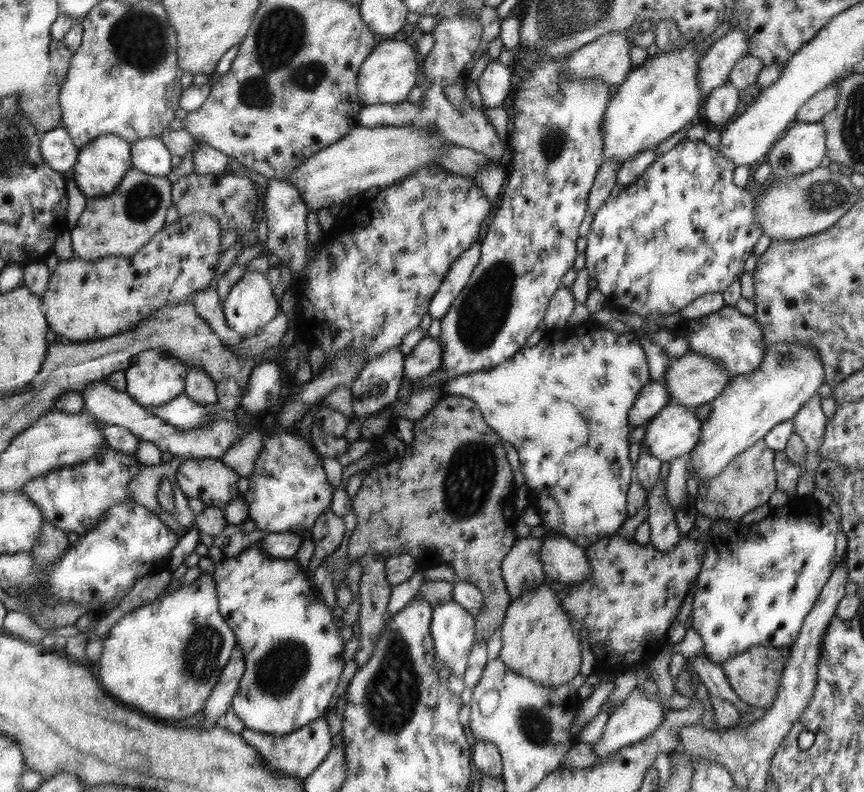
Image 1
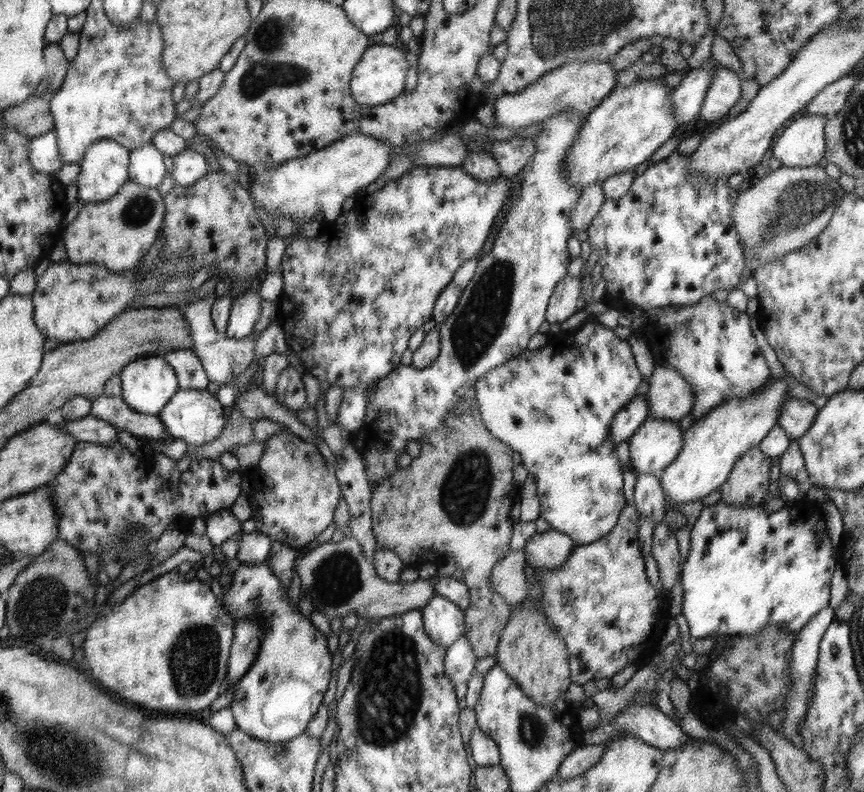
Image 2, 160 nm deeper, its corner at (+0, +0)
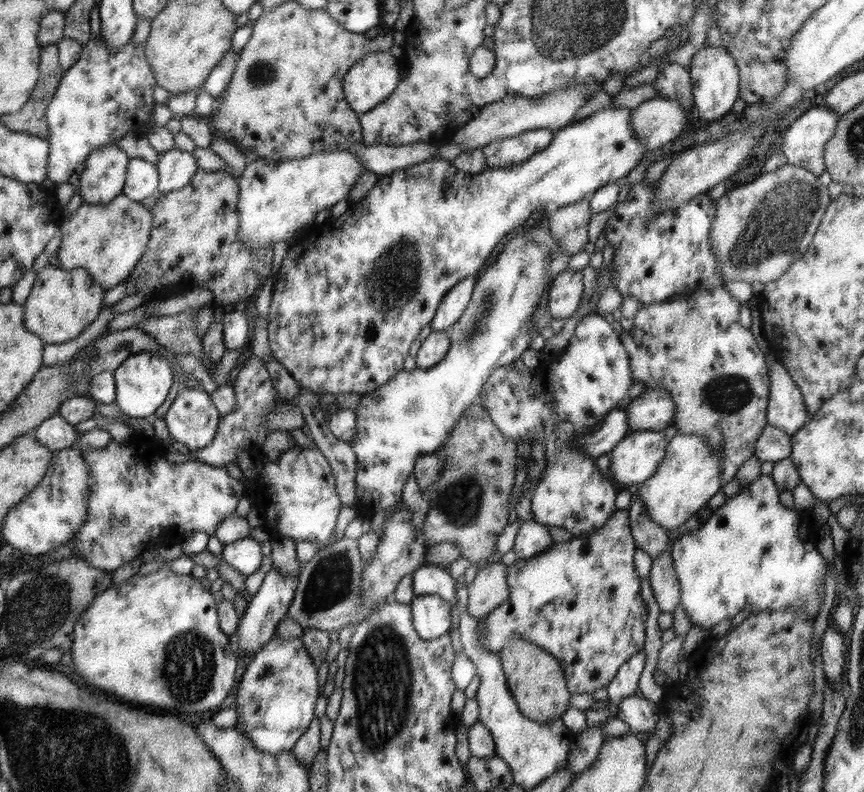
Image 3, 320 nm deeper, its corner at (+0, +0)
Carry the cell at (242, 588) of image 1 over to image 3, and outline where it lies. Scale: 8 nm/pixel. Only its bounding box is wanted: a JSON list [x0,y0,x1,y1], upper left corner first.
[234,637,318,754]

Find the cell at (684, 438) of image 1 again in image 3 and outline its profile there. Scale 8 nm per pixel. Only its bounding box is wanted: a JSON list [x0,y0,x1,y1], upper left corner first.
[610,430,666,489]

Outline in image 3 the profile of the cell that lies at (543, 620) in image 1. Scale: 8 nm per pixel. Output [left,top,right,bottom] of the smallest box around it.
[498,638,570,724]

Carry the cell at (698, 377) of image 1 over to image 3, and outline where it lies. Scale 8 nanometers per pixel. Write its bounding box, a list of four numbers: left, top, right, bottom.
[625,388,674,433]

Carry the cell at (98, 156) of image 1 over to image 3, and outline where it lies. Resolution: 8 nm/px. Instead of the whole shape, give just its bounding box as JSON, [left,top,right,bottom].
[79,144,130,205]

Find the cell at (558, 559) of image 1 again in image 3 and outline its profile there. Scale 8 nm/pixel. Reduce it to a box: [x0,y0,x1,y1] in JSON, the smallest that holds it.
[512,519,554,560]

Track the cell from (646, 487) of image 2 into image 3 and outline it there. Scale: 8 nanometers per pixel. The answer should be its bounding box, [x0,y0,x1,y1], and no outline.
[627,497,669,560]

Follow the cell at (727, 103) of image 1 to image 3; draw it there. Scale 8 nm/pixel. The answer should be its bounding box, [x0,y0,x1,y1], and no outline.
[688,45,739,120]

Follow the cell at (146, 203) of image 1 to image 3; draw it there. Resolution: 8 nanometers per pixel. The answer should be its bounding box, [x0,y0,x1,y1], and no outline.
[57,194,155,288]

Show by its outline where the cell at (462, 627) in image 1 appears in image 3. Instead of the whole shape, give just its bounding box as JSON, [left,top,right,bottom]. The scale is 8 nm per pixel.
[410,595,452,639]

